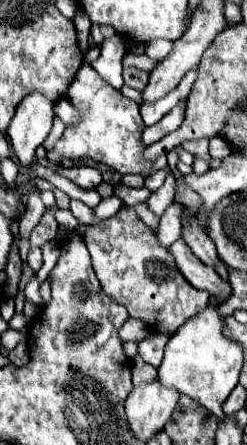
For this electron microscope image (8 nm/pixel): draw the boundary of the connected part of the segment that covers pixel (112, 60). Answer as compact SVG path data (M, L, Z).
M115 35L111 37L109 41L105 41L101 45L101 55L97 61L91 63L91 67L95 67L97 73L101 73L101 77L113 85L115 89L121 89L123 87L123 77L121 77L121 59L125 55L125 47L121 43L121 37Z

